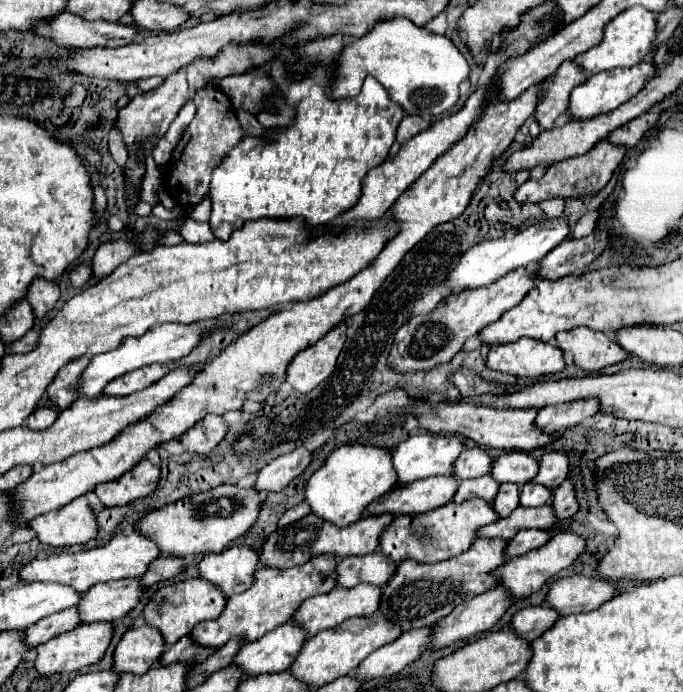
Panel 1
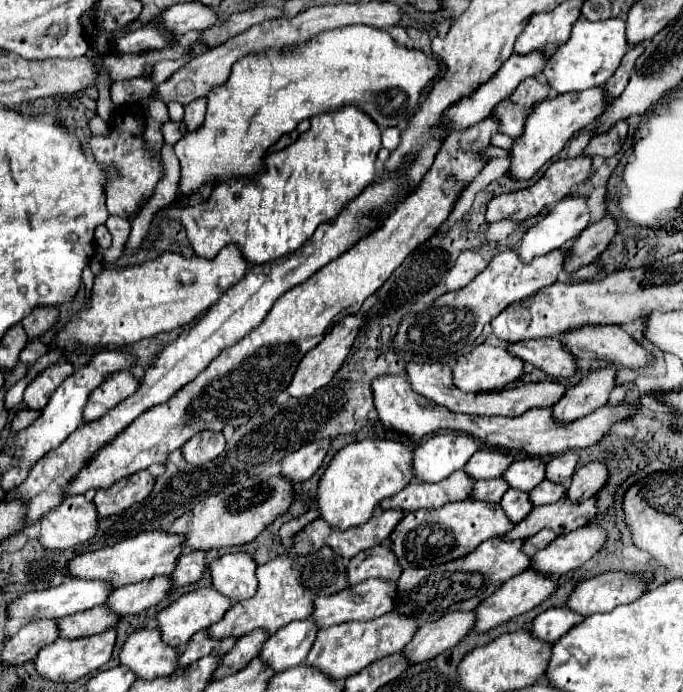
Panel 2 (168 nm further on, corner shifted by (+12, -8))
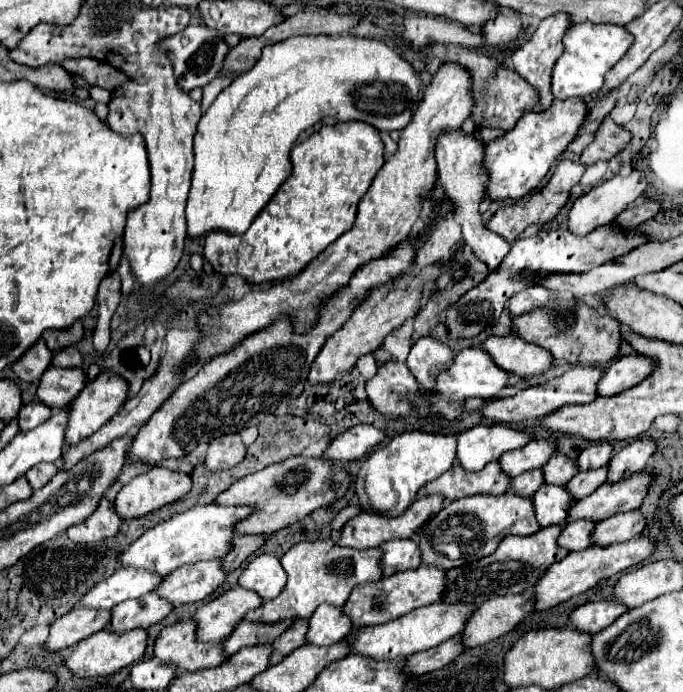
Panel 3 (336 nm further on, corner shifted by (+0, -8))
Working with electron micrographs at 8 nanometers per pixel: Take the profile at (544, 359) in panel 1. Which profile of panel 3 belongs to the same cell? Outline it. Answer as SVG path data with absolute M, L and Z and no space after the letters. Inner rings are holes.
M476 347L476 349L462 349L454 357L454 365L448 371L442 371L438 375L436 393L430 397L430 403L436 403L438 399L462 401L462 399L468 399L468 397L492 399L494 395L498 395L498 391L502 391L508 385L510 377L512 375L508 371L504 371L502 367L496 367L496 363L492 361L492 357L488 355L488 351L484 351L480 347Z

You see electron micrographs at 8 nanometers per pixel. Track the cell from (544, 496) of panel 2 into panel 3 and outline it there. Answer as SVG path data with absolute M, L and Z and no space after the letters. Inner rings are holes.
M600 467L596 471L582 471L578 475L574 475L564 489L574 497L574 499L582 499L586 495L590 495L592 491L596 491L596 487L600 487L606 481L606 467Z

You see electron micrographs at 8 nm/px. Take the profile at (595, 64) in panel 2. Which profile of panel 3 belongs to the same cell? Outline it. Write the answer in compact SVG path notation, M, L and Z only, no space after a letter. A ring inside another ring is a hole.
M582 23L572 25L564 37L564 53L556 61L552 71L552 95L556 99L570 97L588 97L594 95L602 85L606 73L624 57L634 37L626 31L624 25L614 23Z

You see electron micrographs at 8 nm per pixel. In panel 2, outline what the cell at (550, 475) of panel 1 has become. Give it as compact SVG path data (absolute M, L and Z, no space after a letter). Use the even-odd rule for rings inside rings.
M568 451L568 453L562 453L562 455L556 455L550 463L548 463L548 469L546 469L546 477L552 479L554 483L564 483L568 485L572 481L572 475L574 475L574 469L578 465L578 455Z

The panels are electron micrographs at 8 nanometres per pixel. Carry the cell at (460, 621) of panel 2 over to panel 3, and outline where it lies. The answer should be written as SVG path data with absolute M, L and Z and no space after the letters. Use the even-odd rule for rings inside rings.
M532 593L522 595L504 595L492 597L486 603L478 605L468 623L464 625L460 639L466 649L484 645L498 639L500 635L512 631L526 615L532 613Z

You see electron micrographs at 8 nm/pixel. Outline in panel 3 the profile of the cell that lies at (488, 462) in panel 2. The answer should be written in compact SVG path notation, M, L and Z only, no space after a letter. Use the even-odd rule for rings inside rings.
M530 441L520 449L504 453L498 463L502 471L510 477L516 477L528 469L542 467L556 453L556 441Z

